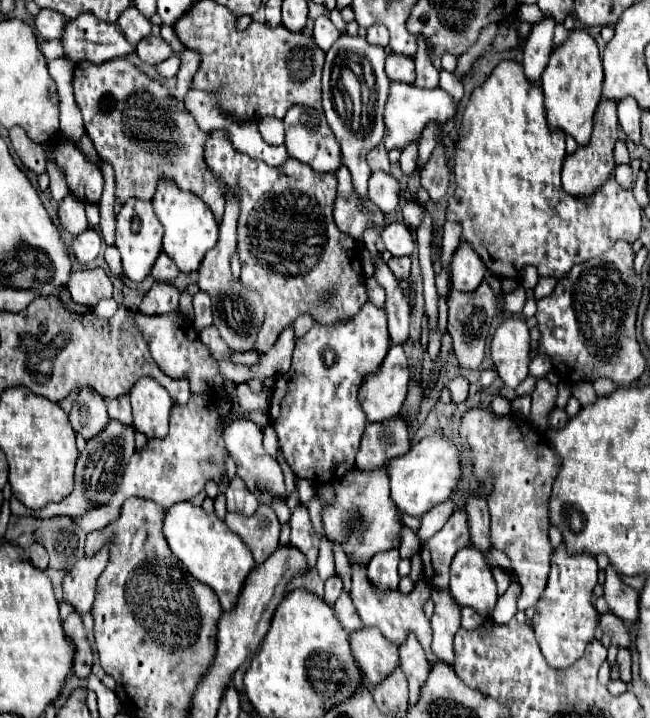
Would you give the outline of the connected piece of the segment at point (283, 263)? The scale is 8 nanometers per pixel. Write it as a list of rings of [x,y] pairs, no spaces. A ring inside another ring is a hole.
[[[213,131],[209,135],[205,161],[213,175],[225,183],[227,193],[231,191],[231,187],[235,187],[239,195],[241,217],[237,229],[237,247],[241,257],[241,283],[245,289],[257,291],[263,297],[267,309],[265,325],[261,327],[257,339],[259,351],[269,351],[275,345],[281,331],[291,327],[295,319],[303,313],[309,313],[315,323],[331,325],[335,321],[343,323],[343,319],[351,319],[351,315],[355,315],[359,307],[367,303],[367,279],[363,275],[363,269],[359,267],[355,241],[341,233],[333,221],[333,201],[337,193],[337,179],[333,173],[317,173],[293,157],[279,167],[269,167],[263,161],[255,161],[247,155],[237,153],[221,131]],[[323,291],[335,293],[335,299],[329,307],[323,307],[319,303],[319,293]]]

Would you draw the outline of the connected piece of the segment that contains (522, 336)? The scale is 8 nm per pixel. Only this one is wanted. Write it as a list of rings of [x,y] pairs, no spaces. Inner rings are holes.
[[[505,319],[491,341],[491,357],[501,381],[515,389],[527,375],[531,363],[531,335],[523,319]]]

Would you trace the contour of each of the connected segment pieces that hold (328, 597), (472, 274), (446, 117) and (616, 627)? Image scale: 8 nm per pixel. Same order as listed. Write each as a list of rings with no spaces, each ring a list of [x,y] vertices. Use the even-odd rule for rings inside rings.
[[[333,575],[331,579],[325,581],[323,598],[329,605],[333,605],[337,601],[337,597],[341,595],[341,587],[343,587],[343,583],[341,583],[341,577],[339,575]]]
[[[459,245],[451,259],[451,285],[457,291],[475,291],[485,275],[483,261],[471,245]]]
[[[391,83],[389,101],[385,105],[385,137],[383,137],[383,143],[389,151],[391,149],[403,151],[409,143],[419,143],[423,129],[429,123],[443,127],[447,121],[451,121],[455,117],[455,113],[457,113],[455,99],[447,91],[443,91],[441,87],[419,89],[415,85],[407,85],[407,83]]]
[[[605,613],[601,615],[601,629],[603,633],[607,633],[611,637],[611,641],[619,647],[625,647],[629,649],[631,647],[631,635],[629,635],[629,629],[625,627],[625,623],[613,615],[613,613]]]

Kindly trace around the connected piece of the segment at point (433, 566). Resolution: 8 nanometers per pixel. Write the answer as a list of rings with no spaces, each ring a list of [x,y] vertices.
[[[457,509],[453,517],[445,523],[441,531],[437,531],[431,539],[421,545],[421,559],[423,559],[423,579],[431,587],[449,587],[449,567],[457,551],[471,545],[467,513]]]

